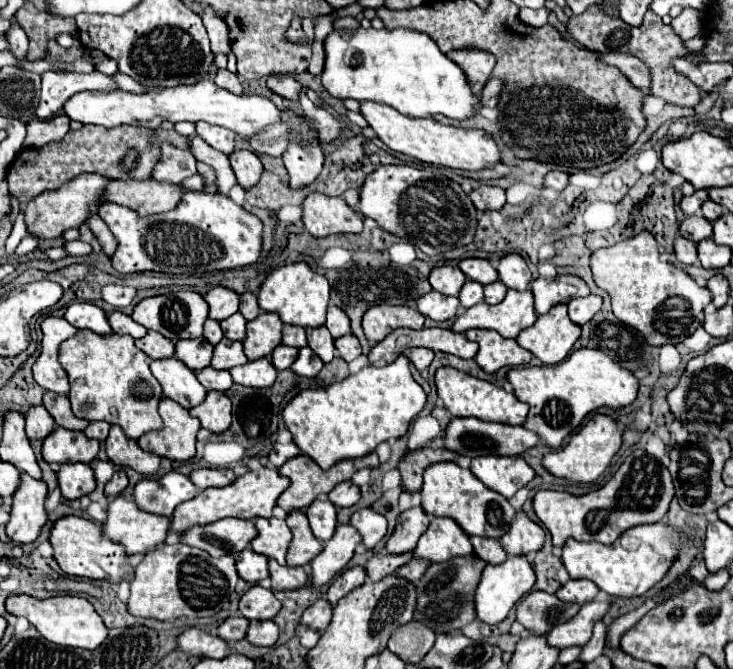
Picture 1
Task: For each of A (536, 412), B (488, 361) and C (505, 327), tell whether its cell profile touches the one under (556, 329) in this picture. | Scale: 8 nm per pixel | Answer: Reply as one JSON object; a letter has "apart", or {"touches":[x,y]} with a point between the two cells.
{"A":{"touches":[556,363]},"B":{"touches":[524,347]},"C":{"touches":[527,327]}}

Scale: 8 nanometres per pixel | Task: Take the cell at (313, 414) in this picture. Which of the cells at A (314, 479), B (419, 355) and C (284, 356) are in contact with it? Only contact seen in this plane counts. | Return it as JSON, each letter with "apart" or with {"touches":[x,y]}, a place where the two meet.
{"A":{"touches":[335,463]},"B":{"touches":[407,357]},"C":"apart"}

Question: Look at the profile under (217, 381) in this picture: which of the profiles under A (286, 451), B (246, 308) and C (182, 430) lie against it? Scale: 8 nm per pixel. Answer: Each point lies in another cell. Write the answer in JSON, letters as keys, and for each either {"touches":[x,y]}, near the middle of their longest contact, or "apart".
{"A":"apart","B":"apart","C":"apart"}

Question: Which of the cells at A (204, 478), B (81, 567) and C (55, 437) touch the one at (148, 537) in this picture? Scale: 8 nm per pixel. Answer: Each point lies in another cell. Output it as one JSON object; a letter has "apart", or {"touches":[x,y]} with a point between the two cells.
{"A":"apart","B":{"touches":[111,539]},"C":"apart"}

